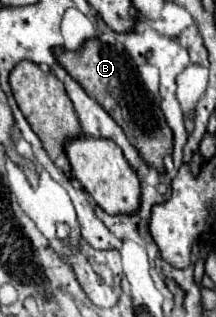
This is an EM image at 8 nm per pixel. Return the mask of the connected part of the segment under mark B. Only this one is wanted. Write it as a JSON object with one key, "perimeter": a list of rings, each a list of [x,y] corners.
{"perimeter":[[[90,38],[84,42],[78,54],[70,54],[68,50],[56,50],[58,62],[68,70],[68,74],[90,94],[122,128],[132,146],[138,150],[140,158],[158,172],[164,172],[164,158],[172,154],[174,136],[172,130],[160,110],[160,104],[154,102],[154,96],[142,84],[136,64],[128,56],[128,52],[118,50],[100,42],[98,38]]]}

